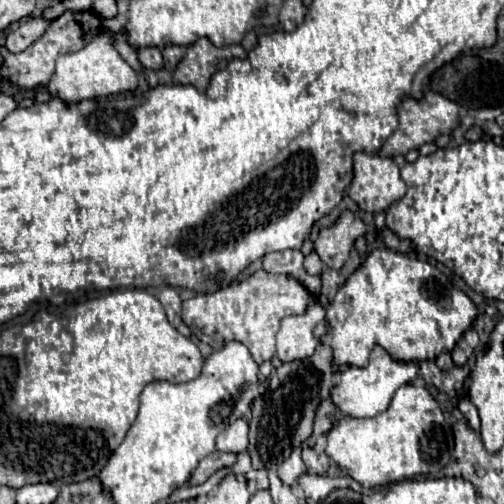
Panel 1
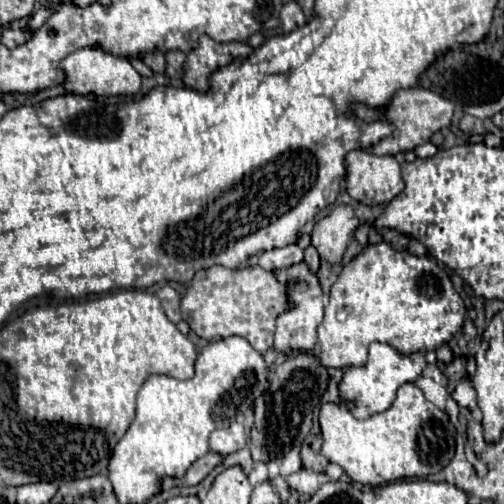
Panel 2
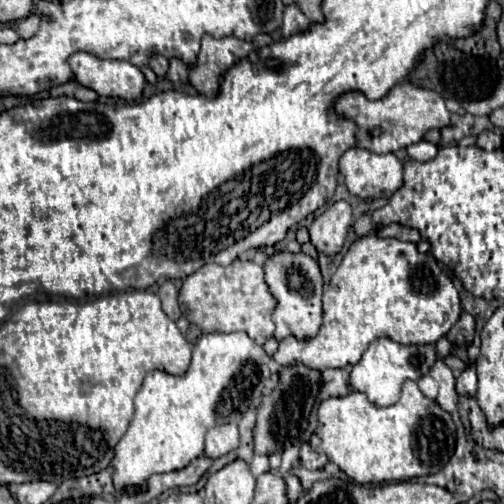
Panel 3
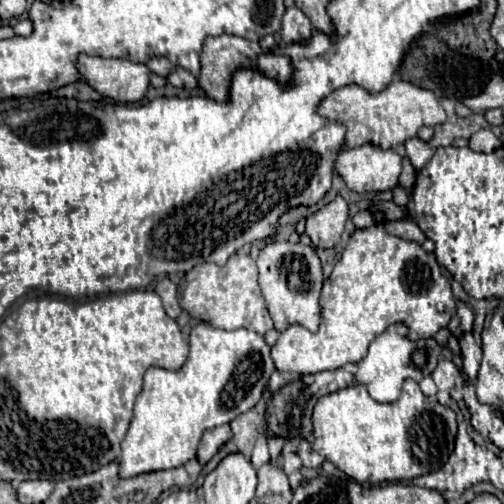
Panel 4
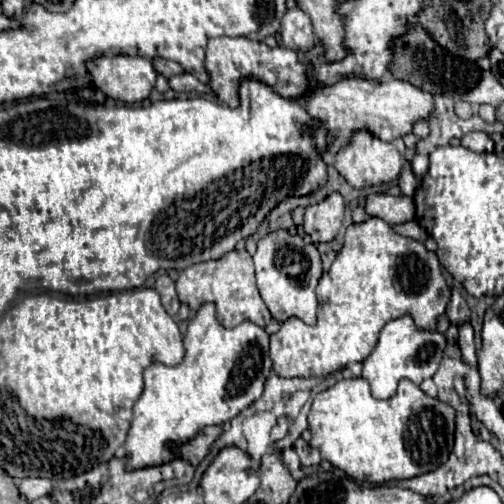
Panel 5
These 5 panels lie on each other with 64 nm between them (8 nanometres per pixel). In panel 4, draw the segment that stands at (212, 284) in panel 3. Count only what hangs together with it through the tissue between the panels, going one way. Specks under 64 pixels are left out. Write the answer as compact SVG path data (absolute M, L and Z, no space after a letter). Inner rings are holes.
M232 254L224 266L216 266L212 262L198 264L196 268L192 268L192 272L184 274L178 290L180 306L188 310L194 320L210 322L214 328L222 330L250 328L260 334L272 328L272 318L258 286L256 262L248 254Z

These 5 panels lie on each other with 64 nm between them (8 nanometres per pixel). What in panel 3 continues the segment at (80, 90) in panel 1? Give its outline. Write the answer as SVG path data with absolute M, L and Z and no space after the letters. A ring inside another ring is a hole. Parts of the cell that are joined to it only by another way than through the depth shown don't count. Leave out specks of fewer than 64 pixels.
M88 52L70 56L74 78L100 96L136 100L142 96L146 78L142 70L126 60L102 60Z

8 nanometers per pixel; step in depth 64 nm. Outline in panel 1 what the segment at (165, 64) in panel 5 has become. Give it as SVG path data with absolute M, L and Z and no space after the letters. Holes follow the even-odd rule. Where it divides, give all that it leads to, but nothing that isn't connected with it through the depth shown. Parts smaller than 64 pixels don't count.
M140 48L136 50L138 52L138 60L146 66L146 68L152 68L152 70L158 70L162 68L164 60L162 60L162 54L158 48Z

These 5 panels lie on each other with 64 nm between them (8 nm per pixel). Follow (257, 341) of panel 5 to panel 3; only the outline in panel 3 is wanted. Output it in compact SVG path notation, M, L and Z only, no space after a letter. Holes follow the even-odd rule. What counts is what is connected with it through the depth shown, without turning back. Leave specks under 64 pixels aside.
M210 332L202 334L196 338L194 350L192 350L192 362L182 376L172 376L160 370L148 372L144 378L144 384L140 392L136 394L136 412L134 420L130 422L126 434L116 446L116 456L112 460L114 468L114 484L116 488L124 490L126 486L144 486L146 480L152 474L162 474L162 472L172 472L188 466L194 458L204 454L204 436L210 428L228 424L232 414L236 414L234 400L240 396L248 396L250 406L254 400L260 400L264 384L270 380L270 368L268 362L272 358L264 352L264 346L256 344L246 332Z

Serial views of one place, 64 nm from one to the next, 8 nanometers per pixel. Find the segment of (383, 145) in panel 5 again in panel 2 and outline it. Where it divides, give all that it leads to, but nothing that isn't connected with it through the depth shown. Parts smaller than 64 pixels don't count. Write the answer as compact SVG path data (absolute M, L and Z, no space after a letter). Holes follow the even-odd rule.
M350 150L346 164L346 192L366 204L388 202L404 190L400 164L394 156L376 156L368 150Z

